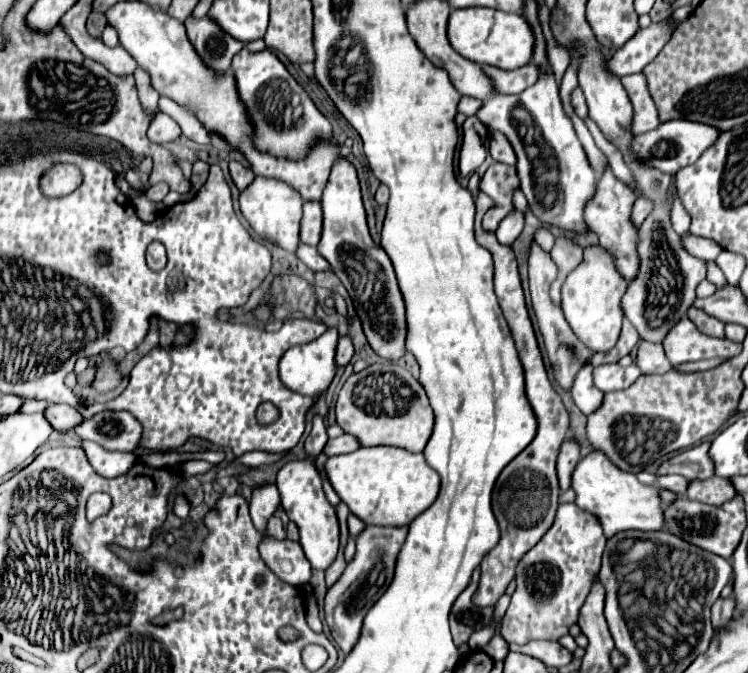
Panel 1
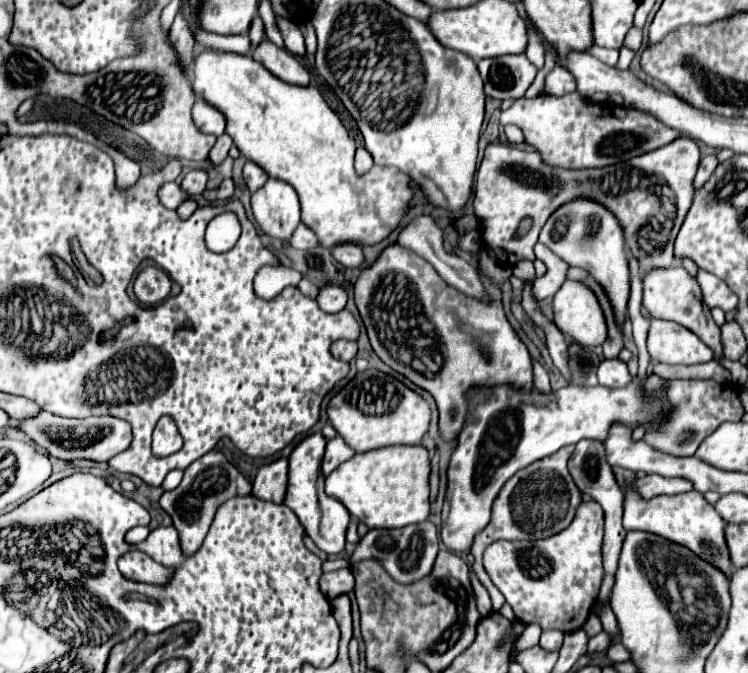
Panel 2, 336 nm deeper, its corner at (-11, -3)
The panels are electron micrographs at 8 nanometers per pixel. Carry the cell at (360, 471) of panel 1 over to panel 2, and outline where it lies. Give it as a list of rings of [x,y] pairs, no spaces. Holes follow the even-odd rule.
[[[391,445],[365,453],[357,453],[347,459],[325,479],[325,493],[341,501],[347,511],[369,529],[395,529],[411,523],[421,523],[429,517],[429,451],[421,445]]]

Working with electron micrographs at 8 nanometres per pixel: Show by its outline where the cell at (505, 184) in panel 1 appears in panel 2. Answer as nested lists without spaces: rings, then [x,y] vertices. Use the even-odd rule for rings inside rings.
[[[679,137],[665,147],[601,169],[555,169],[543,165],[543,159],[535,151],[489,143],[475,175],[473,199],[475,215],[481,221],[481,243],[507,267],[515,267],[521,259],[535,261],[533,247],[547,217],[559,205],[575,201],[575,197],[587,197],[617,217],[625,233],[625,243],[639,261],[639,275],[643,279],[647,269],[667,269],[673,265],[673,243],[691,207],[697,167],[699,147],[689,137]],[[665,183],[673,191],[673,197],[665,197]],[[525,217],[533,223],[529,233],[519,237],[517,229]]]

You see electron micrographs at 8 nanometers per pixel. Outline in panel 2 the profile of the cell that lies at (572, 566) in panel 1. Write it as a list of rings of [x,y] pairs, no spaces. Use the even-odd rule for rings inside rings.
[[[583,501],[577,507],[573,523],[561,533],[539,541],[497,541],[487,547],[483,563],[491,581],[505,595],[519,621],[525,625],[539,623],[543,629],[559,629],[569,633],[583,627],[591,605],[595,603],[595,593],[599,593],[599,585],[603,581],[603,555],[599,549],[603,549],[603,509],[597,501]]]

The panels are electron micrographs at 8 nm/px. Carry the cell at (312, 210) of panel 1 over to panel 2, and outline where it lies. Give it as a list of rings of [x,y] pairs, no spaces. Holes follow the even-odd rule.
[[[355,243],[337,245],[337,247],[331,249],[331,253],[333,253],[333,257],[335,257],[341,265],[345,265],[345,267],[361,267],[363,261],[365,261],[365,255],[363,255],[361,247],[355,245]]]

